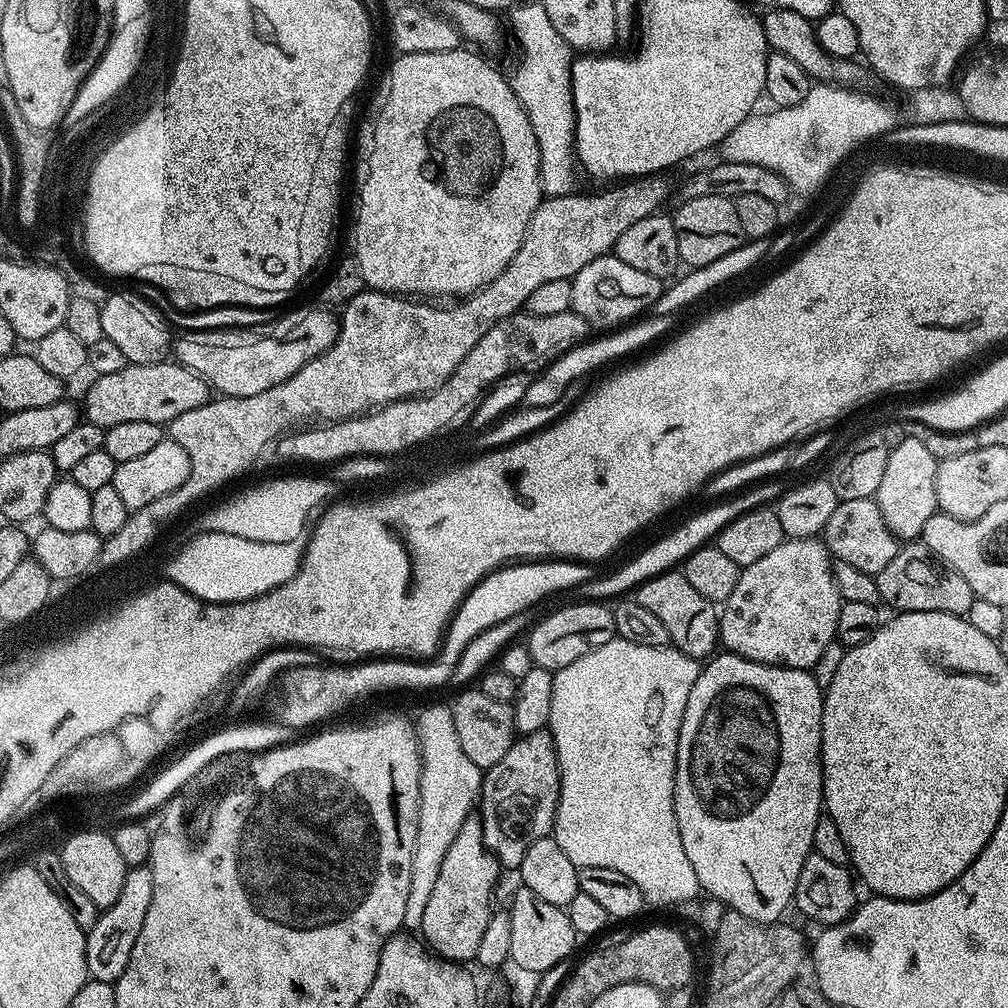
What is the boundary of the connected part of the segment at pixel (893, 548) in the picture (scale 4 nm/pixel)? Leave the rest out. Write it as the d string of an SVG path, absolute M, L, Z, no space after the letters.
M866 498L839 501L834 514L830 514L830 522L826 522L822 539L836 560L850 562L850 566L862 570L862 574L874 577L893 560L894 554L898 554L902 547L901 541L884 527L875 499Z

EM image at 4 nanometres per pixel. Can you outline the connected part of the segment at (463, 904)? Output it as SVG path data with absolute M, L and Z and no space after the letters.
M469 818L462 826L462 830L458 830L458 838L454 838L450 850L446 850L446 859L442 861L442 870L438 870L434 890L428 899L426 911L422 914L422 926L418 929L423 943L444 960L475 961L478 946L482 943L482 934L486 934L486 926L494 911L492 891L495 890L500 875L502 875L500 863L496 861L496 856L486 846L479 819Z

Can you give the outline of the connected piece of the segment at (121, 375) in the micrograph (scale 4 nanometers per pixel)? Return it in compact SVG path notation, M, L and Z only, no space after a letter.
M175 362L163 364L127 364L118 374L96 376L82 403L82 416L87 423L102 429L118 426L118 422L154 422L171 424L178 414L198 410L208 403L210 389L194 370Z

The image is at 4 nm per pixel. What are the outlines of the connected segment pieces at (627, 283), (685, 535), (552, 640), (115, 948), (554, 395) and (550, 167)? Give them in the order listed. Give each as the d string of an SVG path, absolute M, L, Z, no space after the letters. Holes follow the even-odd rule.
M614 254L594 258L570 281L572 287L571 311L586 318L589 325L596 330L612 330L617 326L627 325L635 321L641 314L651 309L662 291L662 282L650 274L642 274L642 270L634 270L634 266L626 266Z
M744 494L737 495L717 504L720 505L694 515L684 524L674 529L669 536L662 537L657 544L652 544L645 552L638 553L629 564L622 565L613 576L606 577L600 584L601 594L604 596L617 595L616 597L619 597L621 594L631 593L633 589L643 584L651 576L659 576L662 572L675 569L677 565L687 559L690 553L709 543L730 521L748 512L752 507L751 501L748 501L744 497ZM619 592L624 593L619 594Z
M568 604L565 608L550 613L545 620L538 621L533 626L532 633L526 637L526 643L535 667L555 670L570 666L570 662L615 639L617 634L611 607L603 608L600 604Z
M151 867L128 869L126 882L122 882L122 894L118 894L114 906L103 909L97 915L94 926L87 929L84 945L91 979L112 984L122 974L122 970L126 970L126 962L130 962L130 953L134 950L134 942L138 942L142 921L146 919L146 910L150 910L150 897L153 895Z
M653 315L652 320L641 319L639 322L629 323L619 330L609 331L607 334L600 334L595 338L589 338L576 348L572 348L566 354L562 354L555 362L549 364L539 374L533 375L530 386L526 389L523 407L552 407L566 393L566 388L575 380L584 380L587 372L616 360L619 356L628 356L631 352L639 350L643 344L656 340L668 328L669 317Z
M517 3L511 9L512 36L516 39L516 48L520 57L516 60L512 72L507 73L508 85L522 102L526 118L530 118L530 127L534 130L534 142L538 142L540 159L540 191L545 197L566 196L573 191L578 176L578 161L574 155L576 142L576 115L572 97L572 61L573 49L554 30L550 18L546 15L543 3Z

